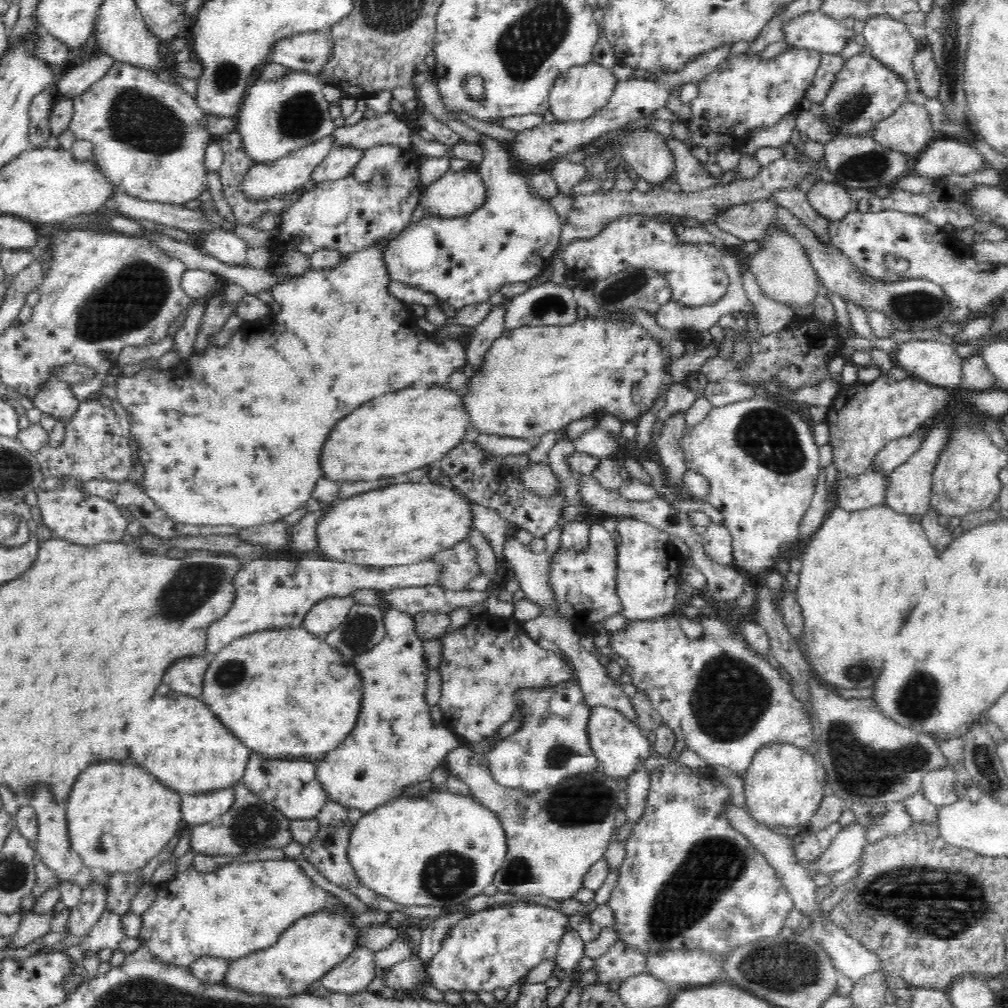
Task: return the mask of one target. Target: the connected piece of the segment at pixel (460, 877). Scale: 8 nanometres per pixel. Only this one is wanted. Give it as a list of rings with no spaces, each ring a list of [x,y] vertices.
[[[448,790],[430,791],[428,794],[424,793],[418,797],[397,797],[386,804],[382,804],[378,808],[364,815],[352,825],[352,832],[349,836],[349,846],[347,851],[348,861],[354,867],[354,874],[364,886],[386,898],[394,901],[396,904],[402,906],[439,906],[446,910],[447,907],[462,905],[478,894],[483,894],[484,888],[488,884],[492,884],[496,872],[500,870],[507,854],[507,838],[500,819],[496,817],[496,813],[484,807],[472,796],[463,796],[450,793]]]

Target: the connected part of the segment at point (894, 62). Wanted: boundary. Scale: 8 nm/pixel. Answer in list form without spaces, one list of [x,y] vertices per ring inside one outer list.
[[[890,15],[870,16],[865,24],[867,52],[905,82],[914,80],[913,59],[918,52],[918,42],[912,37],[908,24]]]

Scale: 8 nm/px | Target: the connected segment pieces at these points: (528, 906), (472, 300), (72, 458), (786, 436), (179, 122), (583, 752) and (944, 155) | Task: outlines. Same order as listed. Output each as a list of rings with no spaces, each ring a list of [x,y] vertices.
[[[530,901],[476,911],[452,927],[450,936],[444,939],[441,949],[425,968],[427,971],[422,967],[422,959],[410,956],[386,974],[386,986],[412,994],[420,992],[420,986],[426,986],[430,978],[438,990],[492,993],[498,988],[510,989],[544,960],[555,958],[567,925],[567,915]]]
[[[488,138],[484,148],[484,159],[478,173],[484,182],[486,200],[476,211],[460,217],[425,216],[408,225],[390,241],[384,251],[384,262],[392,281],[408,284],[418,291],[432,294],[456,310],[463,307],[489,302],[489,297],[510,282],[528,282],[542,274],[549,266],[559,244],[562,222],[550,199],[540,197],[522,175],[514,173],[507,145],[500,145]]]
[[[80,400],[78,410],[65,425],[62,442],[58,446],[46,444],[35,453],[40,470],[44,476],[76,477],[85,480],[103,480],[116,483],[125,483],[132,478],[132,447],[130,446],[130,423],[128,419],[116,414],[110,404],[104,400]]]
[[[752,397],[751,399],[734,402],[734,404],[727,404],[726,406],[718,408],[712,407],[708,415],[698,424],[691,426],[681,440],[686,466],[689,470],[706,477],[708,485],[710,485],[706,496],[704,496],[702,500],[711,504],[722,514],[722,517],[724,517],[722,524],[728,528],[731,534],[733,557],[736,567],[748,575],[756,575],[761,570],[764,570],[764,568],[772,567],[778,562],[780,548],[784,545],[790,546],[802,537],[802,533],[798,527],[807,510],[810,508],[810,503],[815,492],[816,480],[818,480],[818,475],[820,474],[820,470],[818,469],[818,461],[820,458],[818,446],[814,443],[814,437],[812,437],[812,435],[812,425],[802,420],[796,412],[776,402],[772,402],[765,397]]]
[[[118,61],[99,81],[71,99],[75,111],[68,128],[77,140],[89,140],[94,144],[96,166],[117,192],[147,202],[178,205],[184,205],[202,194],[210,172],[204,166],[204,158],[206,148],[214,142],[214,134],[205,128],[208,114],[182,87],[171,84],[155,71]]]
[[[576,680],[552,687],[518,688],[515,702],[515,717],[521,721],[519,730],[483,756],[496,784],[531,794],[558,786],[575,775],[599,770],[599,760],[592,752],[588,737],[592,707],[585,703],[584,693]]]
[[[945,137],[931,141],[912,162],[912,174],[932,179],[945,179],[951,174],[972,174],[987,163],[972,146],[956,138]]]

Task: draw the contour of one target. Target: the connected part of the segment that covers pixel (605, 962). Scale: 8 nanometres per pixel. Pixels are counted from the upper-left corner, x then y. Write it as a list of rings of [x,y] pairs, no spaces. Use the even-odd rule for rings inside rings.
[[[616,942],[608,950],[593,961],[592,968],[596,971],[597,979],[592,986],[606,986],[610,982],[622,982],[630,976],[644,973],[647,956],[638,953],[636,949],[626,947],[624,943]]]

